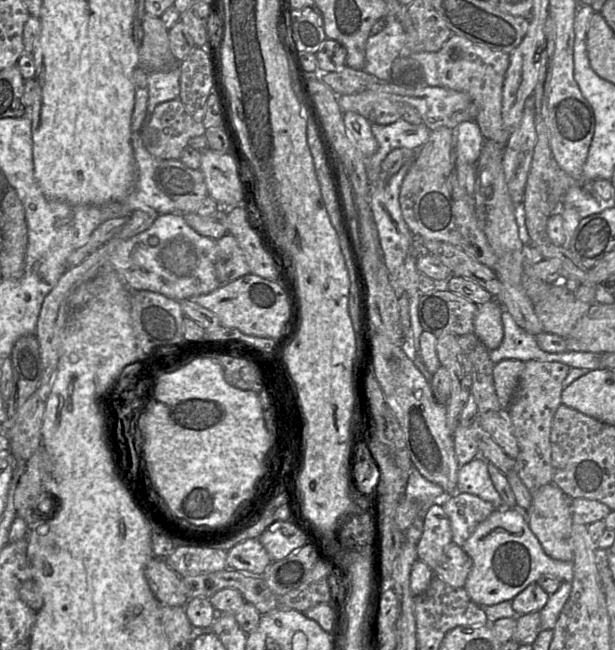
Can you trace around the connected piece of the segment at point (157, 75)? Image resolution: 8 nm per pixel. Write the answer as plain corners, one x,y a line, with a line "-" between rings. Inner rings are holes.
180,63
179,67
170,71
147,72
147,114
145,120
149,120
152,106
157,104
179,99
180,95

